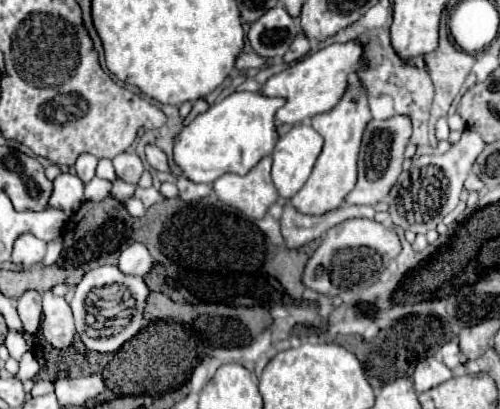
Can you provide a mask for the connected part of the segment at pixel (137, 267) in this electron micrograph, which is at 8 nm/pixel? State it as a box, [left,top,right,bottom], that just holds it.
[118,243,152,275]

